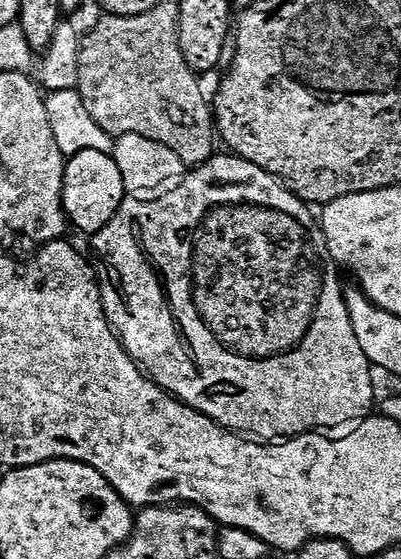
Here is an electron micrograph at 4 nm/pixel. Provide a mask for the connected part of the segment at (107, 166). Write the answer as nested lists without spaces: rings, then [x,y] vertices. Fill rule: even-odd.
[[[80,152],[68,159],[64,172],[64,188],[62,189],[62,206],[66,209],[66,216],[71,227],[83,230],[86,236],[93,236],[102,231],[105,226],[116,216],[128,195],[124,188],[124,176],[120,176],[120,168],[116,168],[113,154],[104,152]]]

